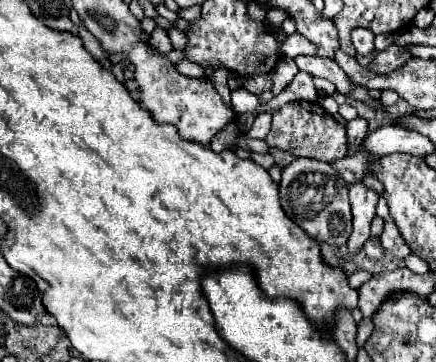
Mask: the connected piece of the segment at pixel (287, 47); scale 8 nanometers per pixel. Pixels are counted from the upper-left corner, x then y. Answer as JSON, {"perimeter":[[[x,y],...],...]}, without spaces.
{"perimeter":[[[299,33],[287,35],[281,43],[281,55],[289,57],[289,59],[295,59],[297,55],[315,55],[315,51],[317,49],[313,49],[313,43],[307,41],[305,37],[301,37]]]}

